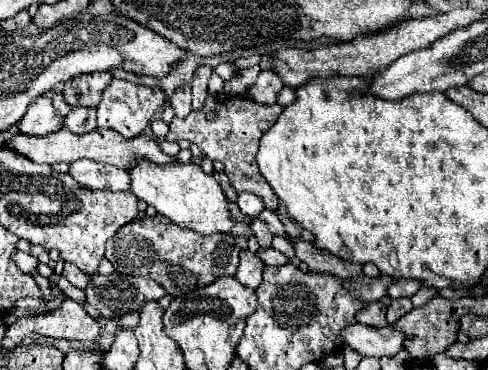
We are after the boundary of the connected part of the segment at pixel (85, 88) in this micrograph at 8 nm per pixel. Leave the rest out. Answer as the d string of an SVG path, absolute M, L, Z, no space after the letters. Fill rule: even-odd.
M94 72L88 76L76 76L76 80L68 80L68 84L64 84L62 94L70 106L96 108L100 104L102 92L108 88L110 82L112 82L110 72Z

